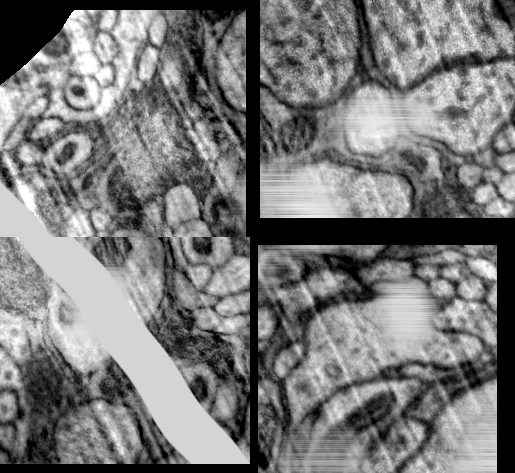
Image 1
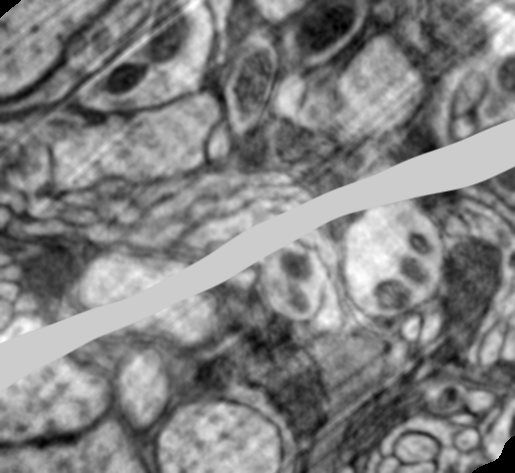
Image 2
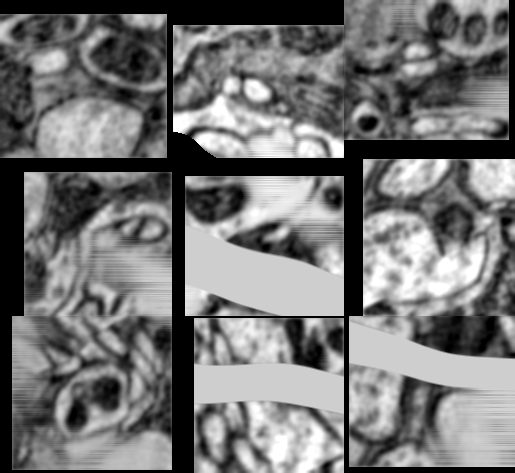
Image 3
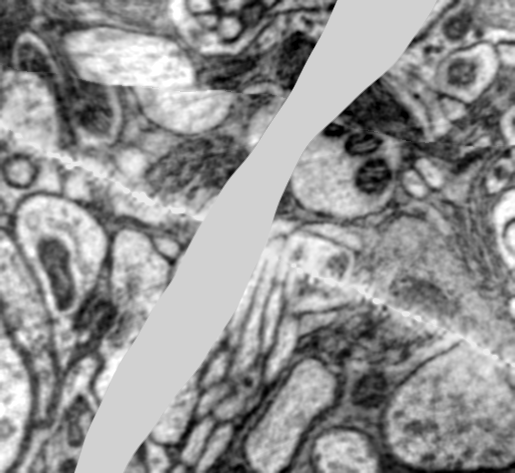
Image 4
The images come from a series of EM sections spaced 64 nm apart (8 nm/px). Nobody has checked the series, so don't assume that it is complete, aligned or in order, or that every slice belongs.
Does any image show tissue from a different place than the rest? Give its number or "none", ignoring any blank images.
none

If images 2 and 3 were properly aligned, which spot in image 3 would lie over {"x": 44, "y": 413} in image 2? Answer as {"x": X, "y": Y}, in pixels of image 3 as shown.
{"x": 353, "y": 387}

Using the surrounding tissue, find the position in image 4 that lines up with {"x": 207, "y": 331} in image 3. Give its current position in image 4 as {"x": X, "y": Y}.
{"x": 193, "y": 438}

